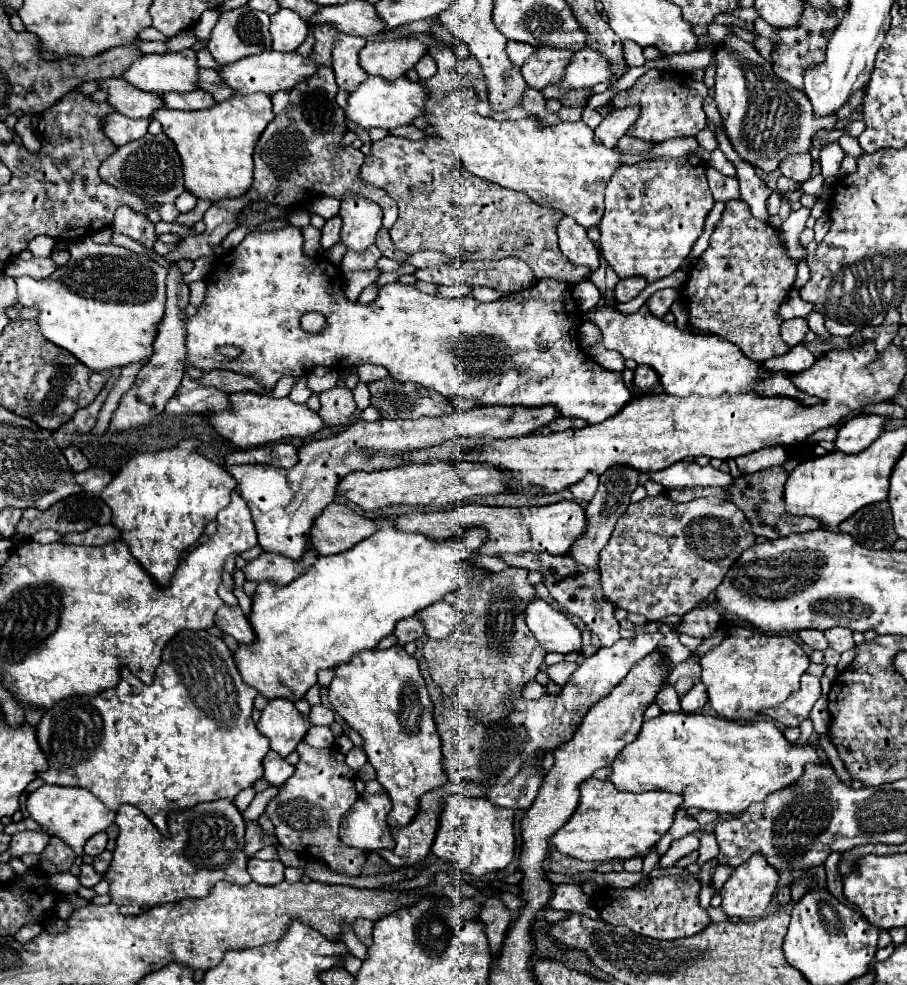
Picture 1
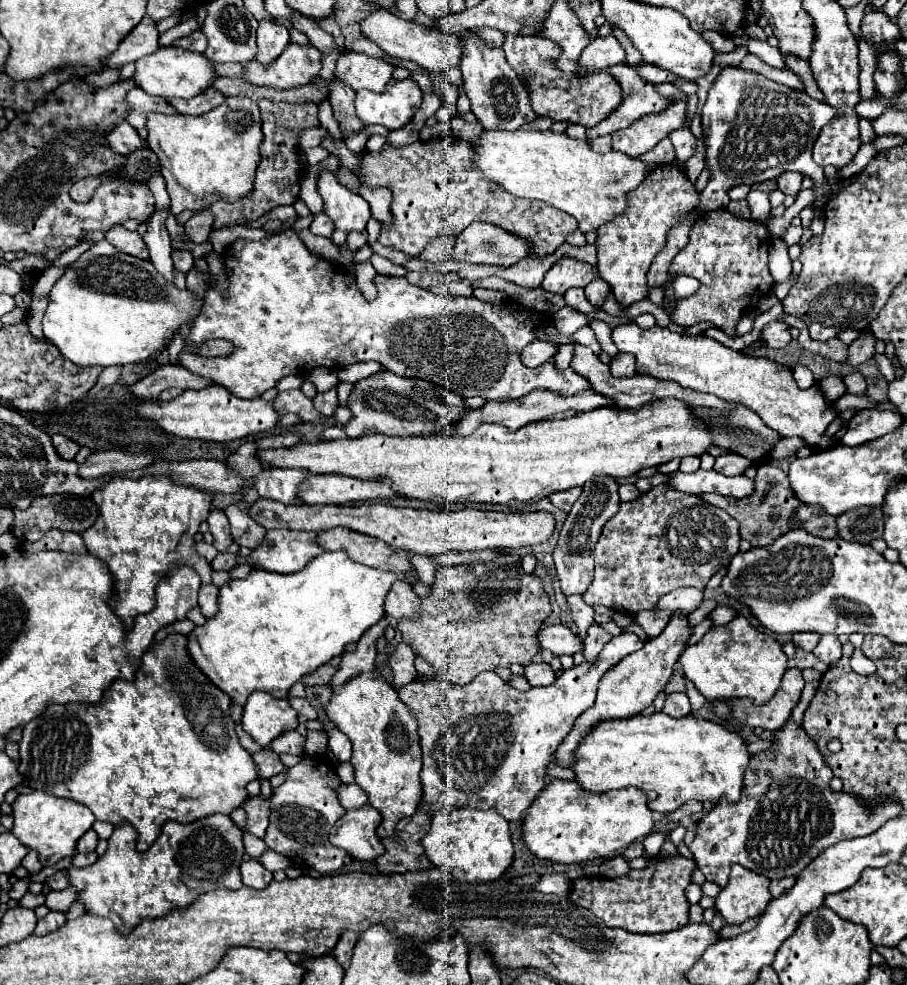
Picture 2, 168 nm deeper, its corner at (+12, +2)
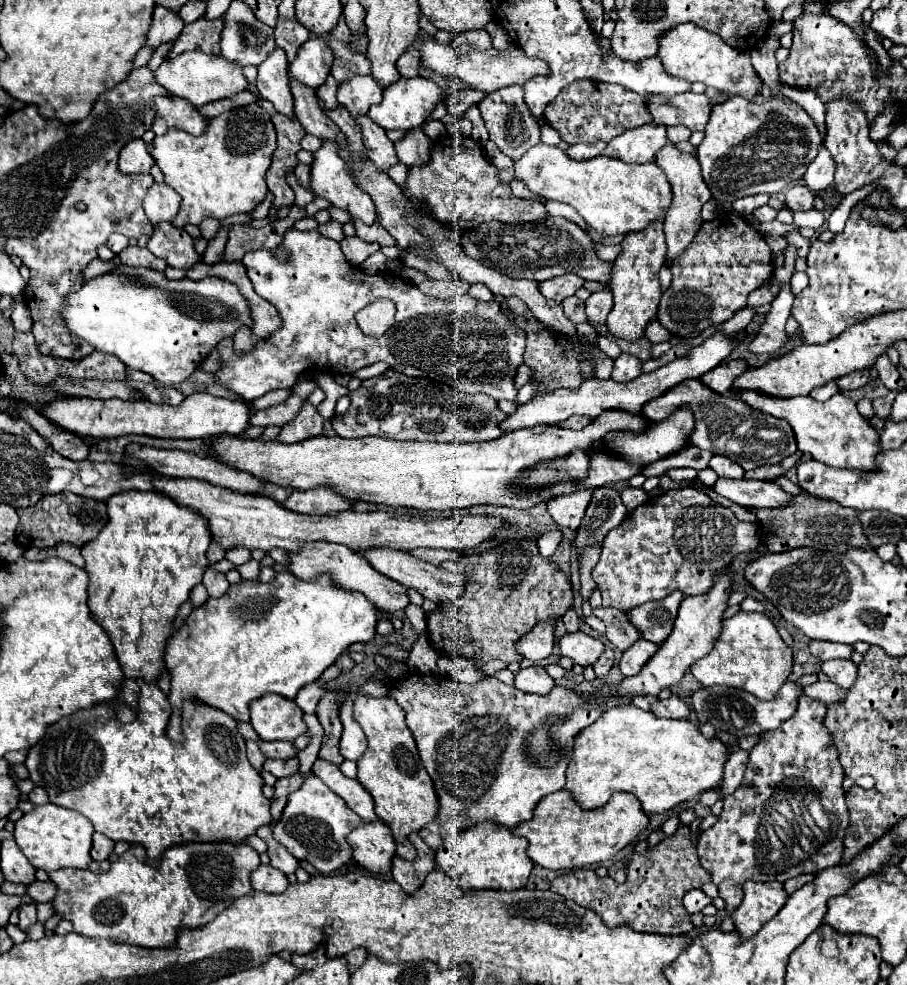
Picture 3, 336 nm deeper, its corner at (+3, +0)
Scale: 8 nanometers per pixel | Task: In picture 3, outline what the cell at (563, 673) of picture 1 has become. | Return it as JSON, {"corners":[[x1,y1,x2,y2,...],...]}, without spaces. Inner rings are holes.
{"corners":[[529,666,529,668,521,668,515,674,515,688,519,688,521,692,527,694,549,694,555,686,553,678,545,672,545,668,541,666]]}

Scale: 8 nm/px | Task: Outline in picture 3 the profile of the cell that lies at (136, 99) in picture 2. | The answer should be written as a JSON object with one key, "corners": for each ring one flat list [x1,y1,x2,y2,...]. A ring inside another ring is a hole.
{"corners":[[159,96,155,104,157,104,157,116,151,128,155,134,165,134,169,128,179,128,185,130,187,134,201,136,209,126,209,118,201,116,199,110,187,100]]}

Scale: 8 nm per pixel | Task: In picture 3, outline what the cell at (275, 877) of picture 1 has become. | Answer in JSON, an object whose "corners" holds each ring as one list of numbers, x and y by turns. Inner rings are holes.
{"corners":[[259,866,253,874,251,874,251,886,253,890,259,892,269,892,269,894,281,894,285,892,285,888,289,886,285,874,273,866]]}

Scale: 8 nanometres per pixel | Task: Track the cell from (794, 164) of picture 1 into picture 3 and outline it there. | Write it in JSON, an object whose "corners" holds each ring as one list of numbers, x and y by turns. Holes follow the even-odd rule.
{"corners":[[791,186,785,194,785,206,793,212,799,212,799,210,813,210,813,192,807,188,807,186]]}

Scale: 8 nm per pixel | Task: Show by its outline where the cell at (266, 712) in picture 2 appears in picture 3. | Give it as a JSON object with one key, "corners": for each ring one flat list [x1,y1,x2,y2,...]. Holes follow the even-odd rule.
{"corners":[[265,694,251,704,251,724,261,740,289,740,305,734,301,708,279,694]]}

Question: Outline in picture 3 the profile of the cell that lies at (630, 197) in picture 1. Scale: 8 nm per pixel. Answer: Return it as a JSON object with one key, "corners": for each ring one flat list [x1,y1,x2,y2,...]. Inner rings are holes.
{"corners":[[649,224,645,232,631,232,621,242,623,252,613,262,613,276,611,276,611,292,613,292,613,310,607,316,607,330,623,340,635,342,645,334,645,328,651,320,657,318,657,306,661,300,661,286,659,286,659,270,665,264,667,244,665,234,661,232,661,224]]}

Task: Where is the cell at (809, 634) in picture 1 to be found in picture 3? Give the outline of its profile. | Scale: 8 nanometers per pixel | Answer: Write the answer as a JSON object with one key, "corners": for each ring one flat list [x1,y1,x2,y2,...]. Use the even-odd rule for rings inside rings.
{"corners":[[811,640,809,642,809,650,815,658,819,658,821,662,825,660,833,660,833,658,843,658,849,660,853,654,851,646,845,644,833,644,833,642,823,642,823,640]]}

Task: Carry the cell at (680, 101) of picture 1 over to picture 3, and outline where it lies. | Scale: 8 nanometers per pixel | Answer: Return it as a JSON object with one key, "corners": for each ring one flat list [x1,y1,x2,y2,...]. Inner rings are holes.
{"corners":[[645,124,641,128,633,128,613,138,601,154,623,162,645,164,645,162,653,162,653,156,657,154,659,148,665,146,665,142,667,142,665,126]]}

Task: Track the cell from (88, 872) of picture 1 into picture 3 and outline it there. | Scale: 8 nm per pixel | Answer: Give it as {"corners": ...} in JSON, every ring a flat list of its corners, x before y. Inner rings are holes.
{"corners":[[33,882,27,886,27,892,25,892,35,904,39,902,51,902,53,896,55,896,55,884,53,882]]}

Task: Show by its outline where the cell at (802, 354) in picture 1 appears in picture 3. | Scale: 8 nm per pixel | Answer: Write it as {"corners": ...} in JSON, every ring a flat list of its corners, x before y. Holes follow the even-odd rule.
{"corners":[[833,382,833,384,825,384,825,386,821,386,821,388,815,388,809,396,811,396,813,400,825,402,825,400,829,400,833,394,837,394,837,392,839,392,839,388,837,388,837,384]]}

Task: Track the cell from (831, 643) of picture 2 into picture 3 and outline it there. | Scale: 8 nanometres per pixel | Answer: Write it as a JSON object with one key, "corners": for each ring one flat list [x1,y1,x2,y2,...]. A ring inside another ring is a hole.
{"corners":[[827,660,821,668,829,676,829,680,843,690,849,690,857,678,857,666,851,660]]}

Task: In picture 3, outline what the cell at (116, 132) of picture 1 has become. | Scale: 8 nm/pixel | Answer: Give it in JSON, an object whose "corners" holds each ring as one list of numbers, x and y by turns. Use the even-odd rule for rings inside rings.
{"corners":[[141,138,131,140,119,154,119,170,123,174,147,174,153,164,155,160,147,154,147,146]]}

